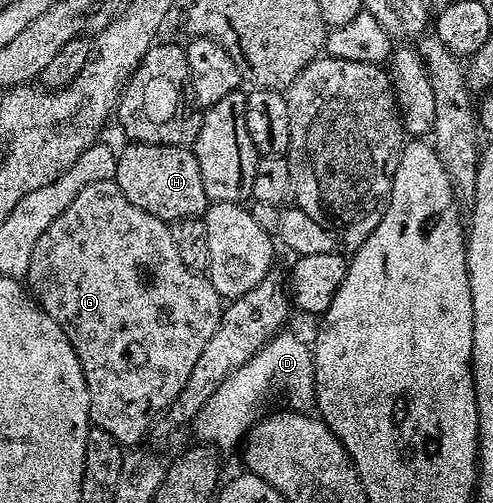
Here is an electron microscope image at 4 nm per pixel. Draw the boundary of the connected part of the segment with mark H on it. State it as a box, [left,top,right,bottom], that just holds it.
[118,143,210,223]

